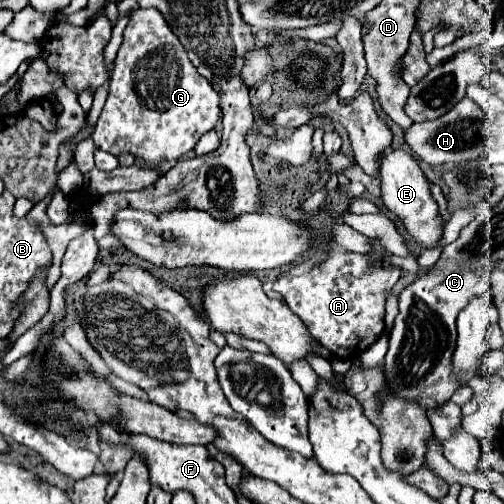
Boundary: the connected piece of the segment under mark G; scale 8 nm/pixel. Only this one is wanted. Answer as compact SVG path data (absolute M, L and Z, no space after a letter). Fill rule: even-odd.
M137 8L129 14L129 22L123 30L123 44L115 58L113 80L109 88L107 102L93 130L93 140L99 150L121 156L125 152L133 152L135 160L141 164L149 164L151 168L159 168L163 162L177 160L195 148L199 138L213 130L221 116L221 98L211 88L209 80L205 80L197 68L191 64L189 56L185 56L185 48L181 48L177 36L173 36L171 28L165 24L165 18L157 8Z

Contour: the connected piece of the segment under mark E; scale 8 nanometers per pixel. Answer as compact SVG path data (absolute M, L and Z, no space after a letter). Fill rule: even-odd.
M393 150L381 160L379 168L379 180L381 180L381 200L387 206L389 212L393 212L401 222L405 232L421 244L423 248L435 246L435 242L441 238L441 218L437 214L437 204L429 194L429 186L425 182L425 176L417 164L417 160L405 152L405 150Z

